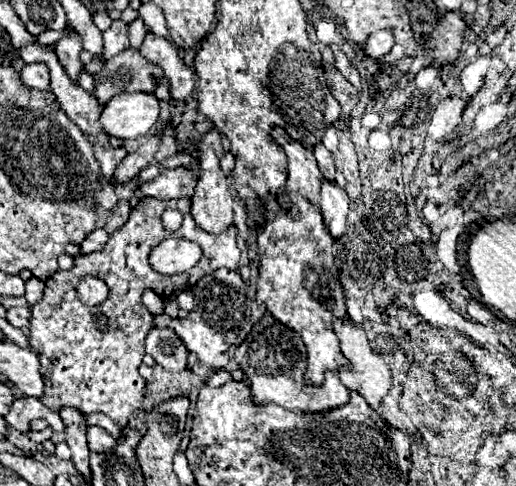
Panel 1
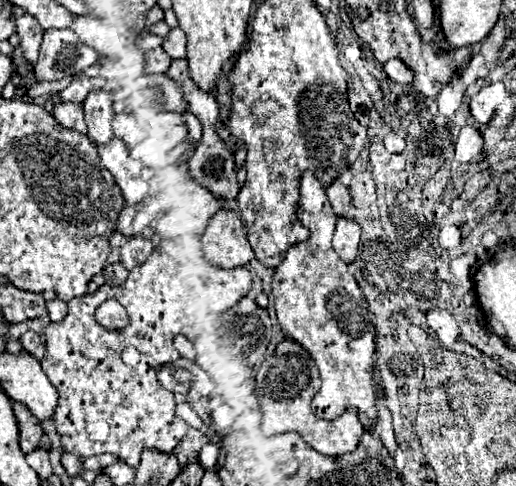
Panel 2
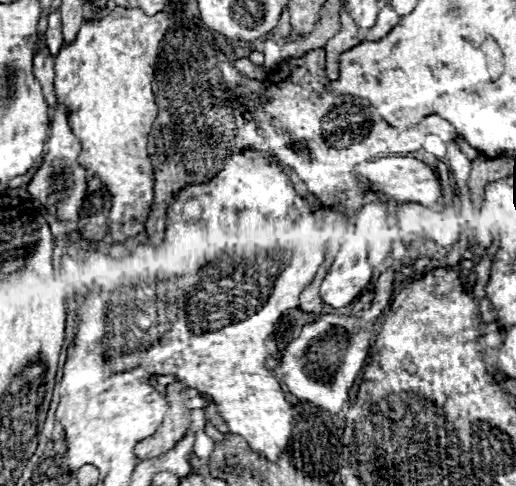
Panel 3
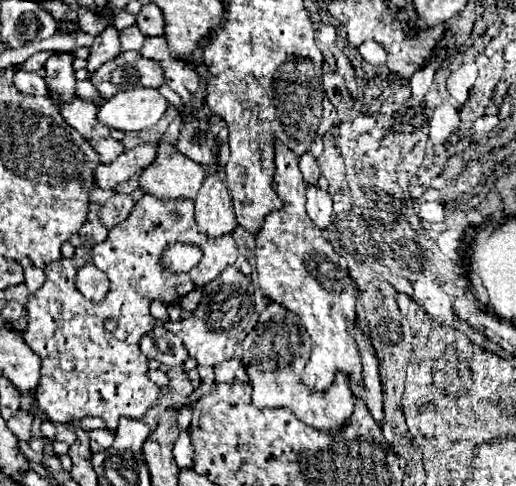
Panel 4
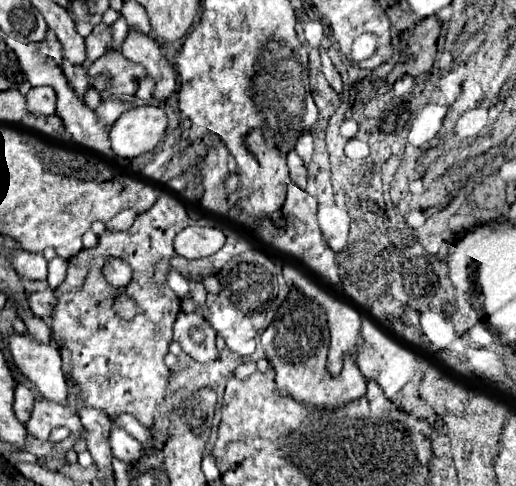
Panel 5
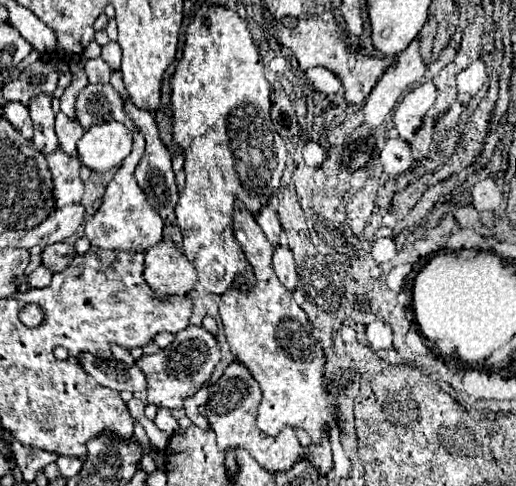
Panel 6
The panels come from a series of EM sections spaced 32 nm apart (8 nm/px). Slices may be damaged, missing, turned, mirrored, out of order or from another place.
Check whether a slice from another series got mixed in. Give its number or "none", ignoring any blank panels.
3

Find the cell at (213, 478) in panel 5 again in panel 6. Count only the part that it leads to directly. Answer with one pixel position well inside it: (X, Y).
(157, 480)

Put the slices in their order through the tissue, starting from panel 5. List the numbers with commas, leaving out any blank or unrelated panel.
5, 1, 4, 2, 6

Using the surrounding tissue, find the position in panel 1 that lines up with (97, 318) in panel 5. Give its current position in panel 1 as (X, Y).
(74, 331)

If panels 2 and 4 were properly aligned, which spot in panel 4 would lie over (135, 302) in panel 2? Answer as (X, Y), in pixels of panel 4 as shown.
(114, 266)

